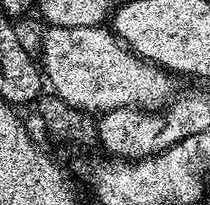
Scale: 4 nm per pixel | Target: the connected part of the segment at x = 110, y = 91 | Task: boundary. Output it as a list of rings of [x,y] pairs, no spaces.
[[[103,25],[83,26],[82,28],[53,26],[44,35],[43,54],[42,73],[47,85],[56,89],[53,90],[55,97],[66,100],[74,108],[84,110],[93,116],[123,106],[135,106],[141,110],[160,108],[177,93],[174,80],[176,78],[169,71],[154,62],[146,61],[133,50],[129,50],[111,29],[105,28]]]

